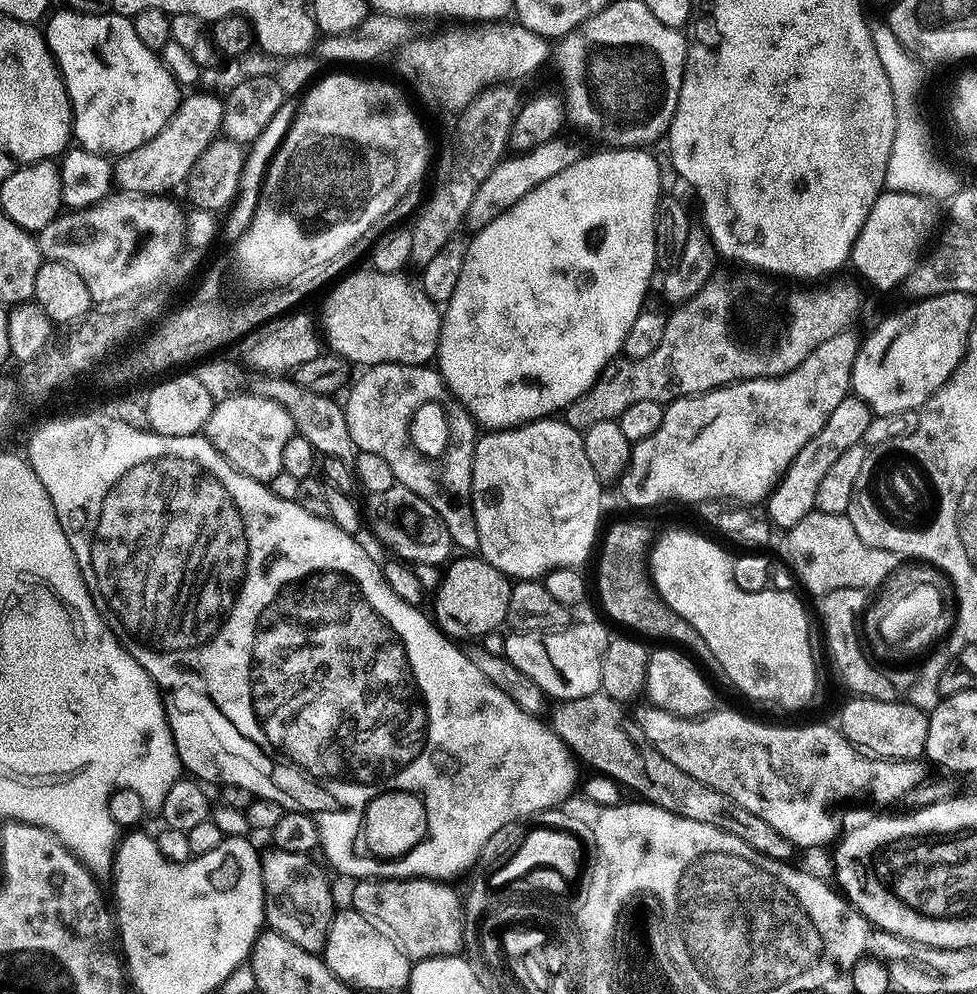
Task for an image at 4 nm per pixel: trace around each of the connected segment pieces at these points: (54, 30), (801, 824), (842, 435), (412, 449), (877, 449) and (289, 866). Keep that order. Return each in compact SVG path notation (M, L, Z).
M111 10L98 16L63 11L53 11L47 17L46 39L48 49L52 51L52 57L60 67L60 74L64 77L64 85L72 103L75 143L87 152L97 152L99 156L107 157L124 156L130 150L138 150L138 146L150 142L154 134L161 132L169 118L176 113L176 107L182 99L181 85L176 83L163 59L152 52L146 42L139 40L138 34L134 34L134 26L129 17L120 16Z
M643 706L636 714L639 731L645 741L670 758L678 770L686 770L690 778L722 790L738 806L746 806L750 814L758 814L762 822L770 822L778 834L782 834L797 849L816 848L828 844L840 832L840 824L832 817L832 807L847 800L860 800L872 796L876 804L892 804L901 799L900 768L896 762L889 762L871 754L865 754L845 738L843 732L828 724L804 724L801 728L775 728L772 724L759 724L740 712L719 712L713 710L707 716L689 718L675 716L661 708Z
M849 394L842 398L842 402L838 402L838 407L835 408L834 414L830 414L826 426L822 426L822 430L818 430L818 434L814 434L814 438L810 438L806 446L802 446L798 458L794 458L794 462L779 484L772 489L772 494L766 501L768 516L778 527L790 530L815 509L815 491L821 485L822 478L825 478L830 466L834 465L846 450L861 443L873 417L874 413L867 401L855 394Z
M373 364L361 372L364 373L357 380L355 377L351 381L347 389L348 401L342 404L353 445L361 452L380 454L390 470L394 470L397 484L430 502L446 526L453 529L452 542L457 549L479 549L475 522L466 528L456 525L458 514L462 518L473 517L469 505L471 488L452 484L452 492L448 492L446 482L442 482L442 462L444 451L448 449L446 406L450 393L439 371L435 367L418 364Z
M904 435L895 436L867 449L862 470L854 482L853 494L866 496L872 504L872 510L876 510L878 516L892 522L896 528L914 530L934 526L936 514L940 516L940 502L936 502L942 500L939 485L927 463L904 444Z
M269 847L260 857L262 886L264 887L264 919L271 931L291 936L294 946L302 946L307 952L323 953L324 943L328 940L328 928L332 925L332 888L324 877L324 872L312 861L311 855L290 854L290 850Z

